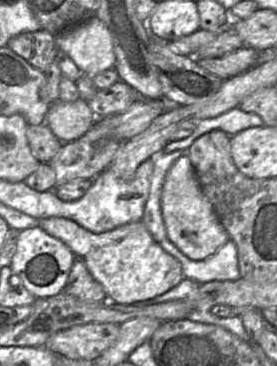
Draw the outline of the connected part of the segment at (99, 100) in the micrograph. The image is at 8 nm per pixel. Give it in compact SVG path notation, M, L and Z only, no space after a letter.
M118 80L107 88L97 90L88 105L97 118L105 118L127 110L136 100L136 91Z

